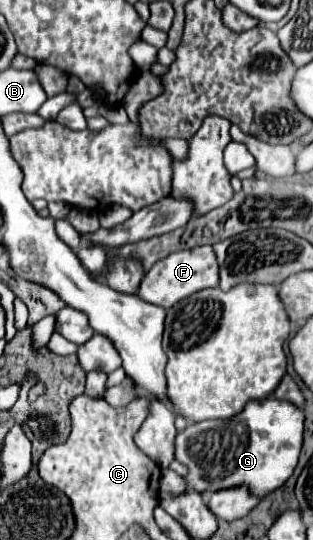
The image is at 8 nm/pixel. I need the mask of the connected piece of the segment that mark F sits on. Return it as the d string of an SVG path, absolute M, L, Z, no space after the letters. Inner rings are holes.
M196 246L192 250L172 252L170 256L158 260L150 272L142 278L138 296L150 304L172 308L178 300L202 290L202 288L214 288L218 286L218 262L212 246Z

